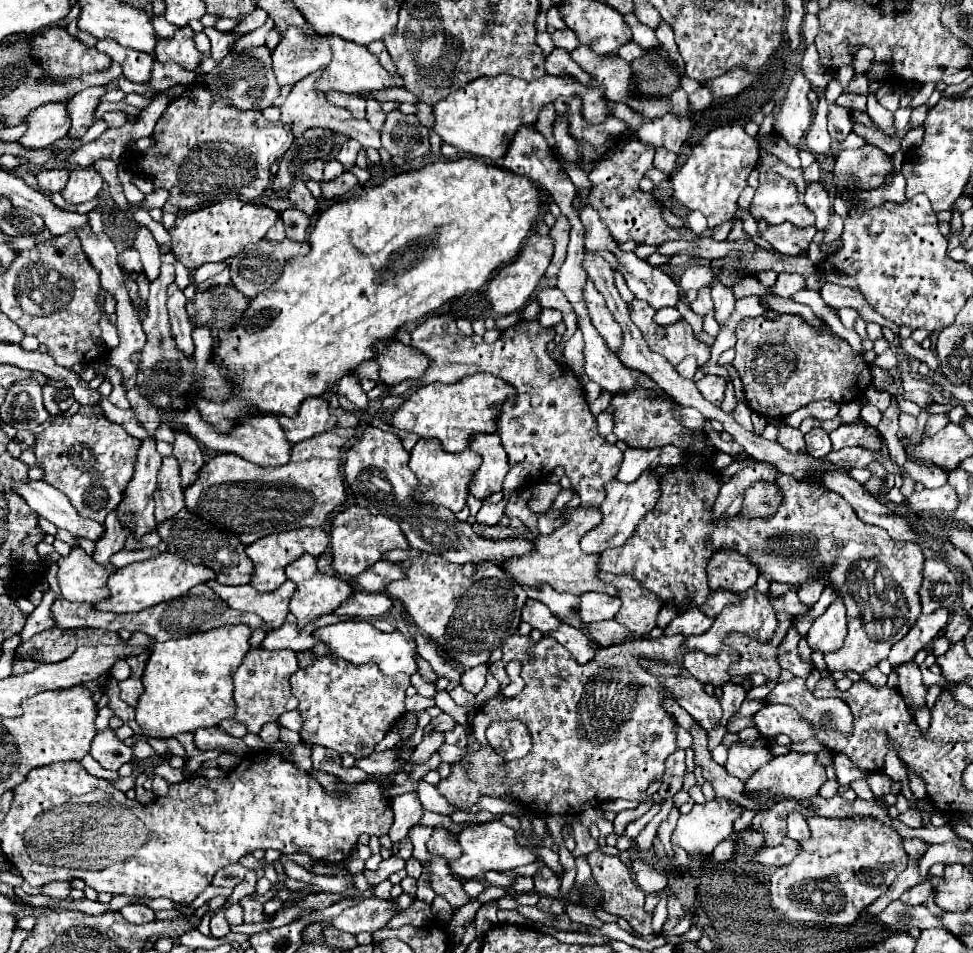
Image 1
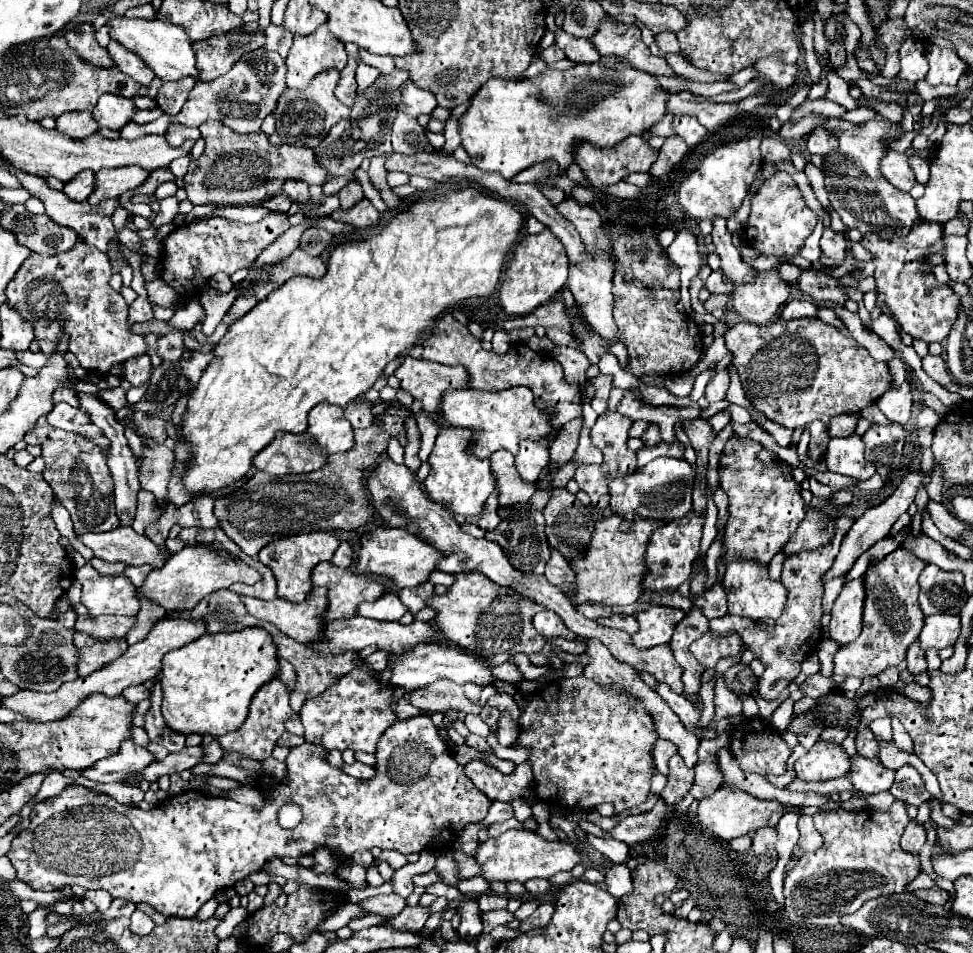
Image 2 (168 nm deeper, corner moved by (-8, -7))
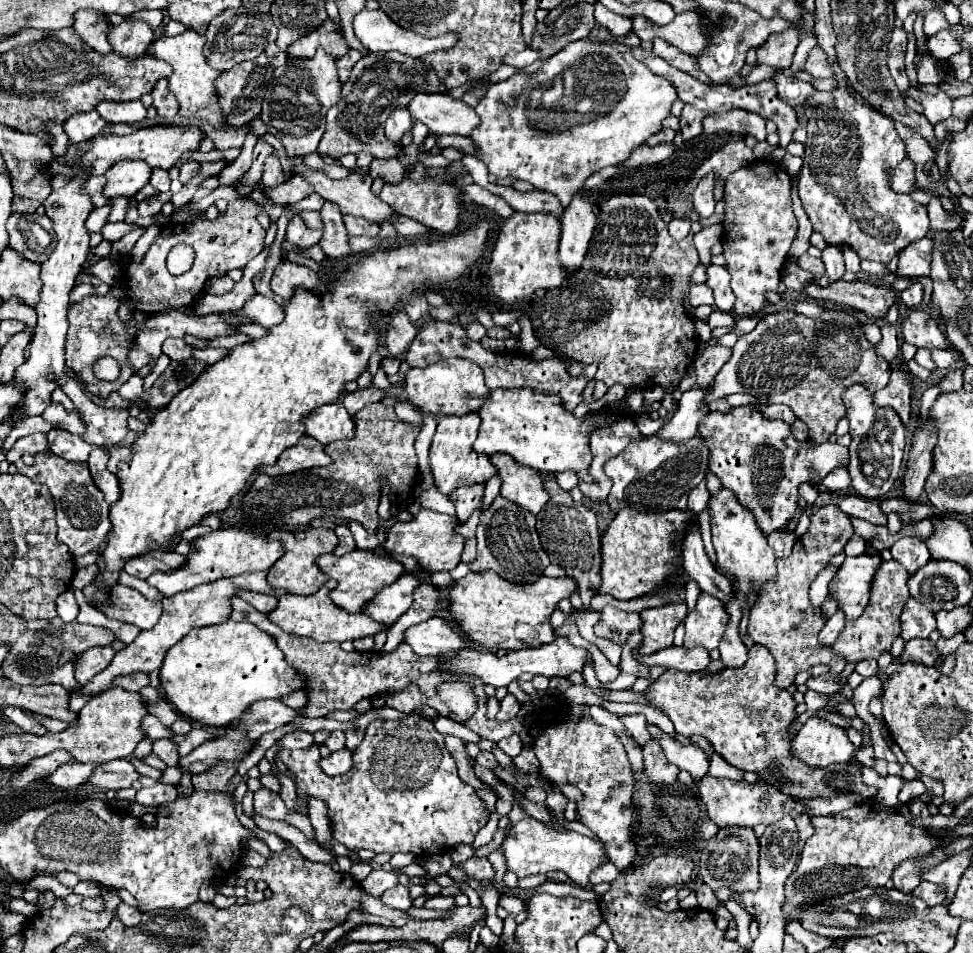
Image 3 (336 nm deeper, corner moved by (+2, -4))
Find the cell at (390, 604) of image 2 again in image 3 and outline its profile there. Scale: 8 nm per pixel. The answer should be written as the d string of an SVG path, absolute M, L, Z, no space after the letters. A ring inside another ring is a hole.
M401 575L395 583L377 593L377 597L369 601L361 609L361 613L375 619L377 623L391 625L393 621L397 621L397 617L401 617L409 609L409 605L413 603L413 589L419 583L421 581L413 575Z

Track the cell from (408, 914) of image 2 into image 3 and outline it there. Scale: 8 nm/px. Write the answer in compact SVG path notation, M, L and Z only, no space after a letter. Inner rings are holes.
M437 895L437 897L427 899L423 907L425 907L425 909L449 909L449 907L453 907L453 897L443 897L443 895Z

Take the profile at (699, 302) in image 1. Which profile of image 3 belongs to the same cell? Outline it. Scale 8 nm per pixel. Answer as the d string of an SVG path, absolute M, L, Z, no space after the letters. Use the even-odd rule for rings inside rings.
M705 283L691 285L689 301L691 301L693 307L699 307L699 305L713 305L713 293L711 293L711 289L709 289Z

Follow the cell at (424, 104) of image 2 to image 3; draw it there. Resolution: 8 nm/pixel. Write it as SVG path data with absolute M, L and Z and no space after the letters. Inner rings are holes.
M417 93L407 109L411 117L425 123L431 133L459 133L467 137L479 123L477 113L469 105L441 93Z

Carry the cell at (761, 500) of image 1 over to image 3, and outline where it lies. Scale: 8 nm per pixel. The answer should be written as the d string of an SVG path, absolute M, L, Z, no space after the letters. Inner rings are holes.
M733 407L729 413L709 413L699 421L699 433L709 445L709 471L715 473L723 487L733 491L739 503L755 515L763 535L781 531L789 525L797 511L797 487L809 481L809 467L829 471L849 465L849 451L839 443L813 445L811 441L795 441L789 425L783 421L767 421L757 409Z

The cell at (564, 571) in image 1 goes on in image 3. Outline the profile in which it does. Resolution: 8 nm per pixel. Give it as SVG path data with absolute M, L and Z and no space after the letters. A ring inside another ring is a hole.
M621 509L615 519L601 533L601 587L597 593L607 593L619 601L629 601L651 593L663 585L669 573L679 565L677 545L671 539L675 533L685 533L687 523L695 515L691 511L677 513L639 513L631 509Z

